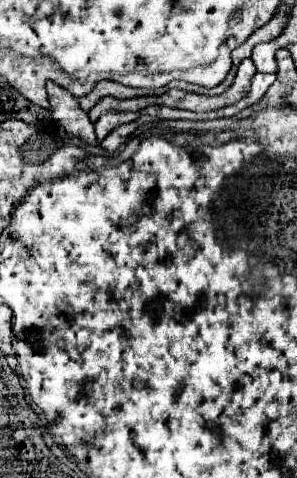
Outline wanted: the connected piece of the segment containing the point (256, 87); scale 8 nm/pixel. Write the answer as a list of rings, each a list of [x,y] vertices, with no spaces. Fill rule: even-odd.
[[[257,71],[257,73],[253,75],[253,79],[251,79],[249,93],[247,93],[241,101],[237,101],[235,105],[229,105],[229,107],[223,107],[223,109],[219,109],[219,111],[213,111],[213,113],[211,113],[211,119],[237,115],[241,109],[245,109],[245,107],[257,103],[257,101],[265,95],[265,91],[273,85],[273,81],[275,81],[275,75],[265,75],[265,73],[259,73],[259,71]]]

